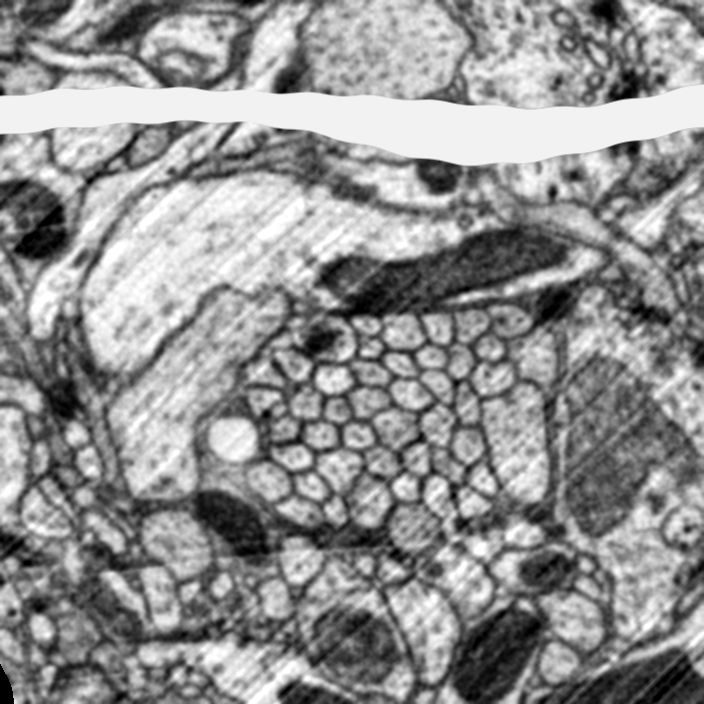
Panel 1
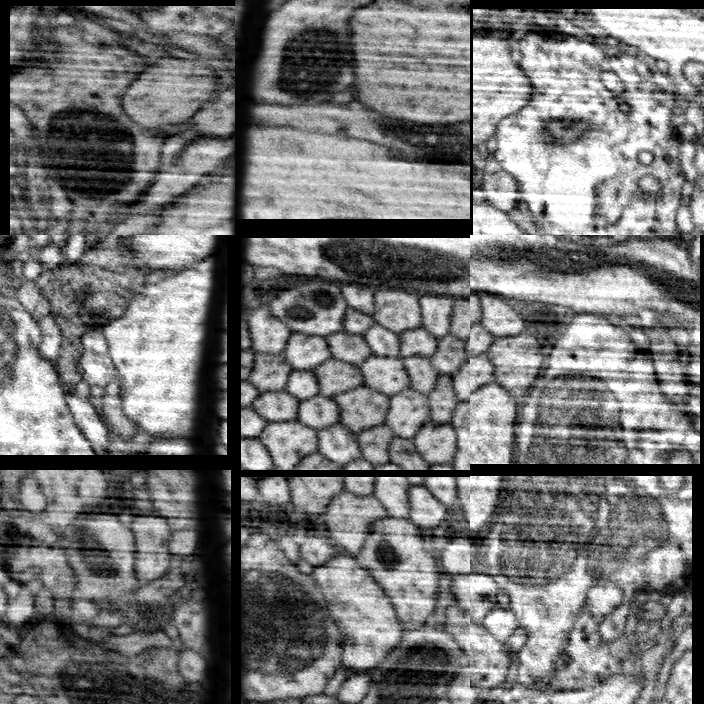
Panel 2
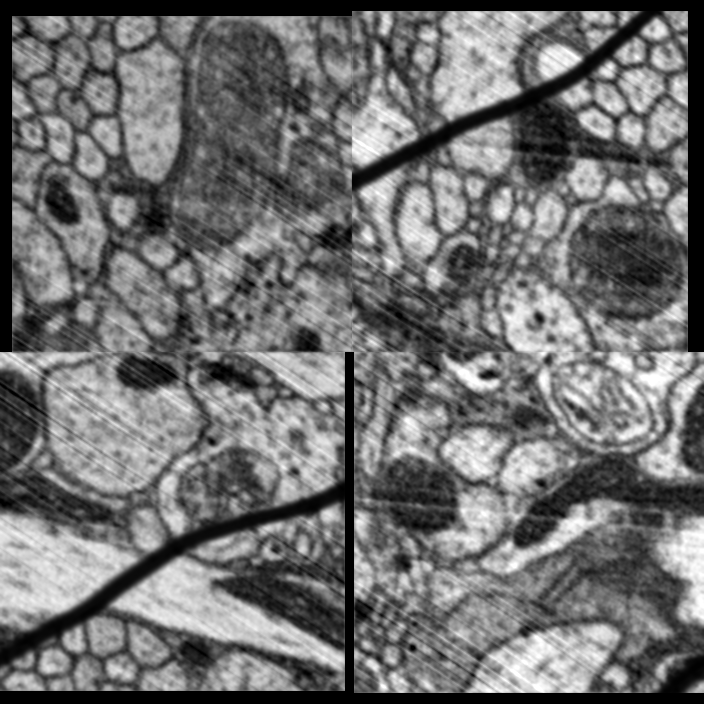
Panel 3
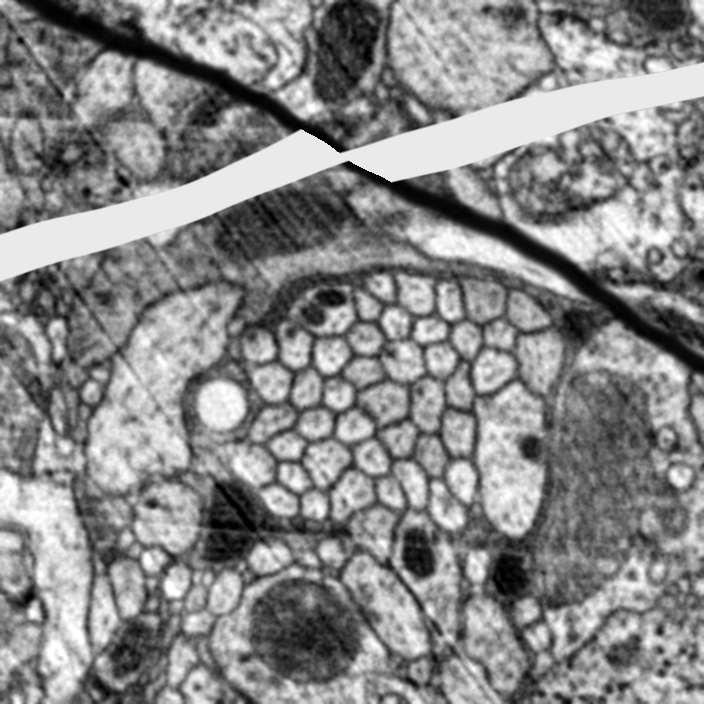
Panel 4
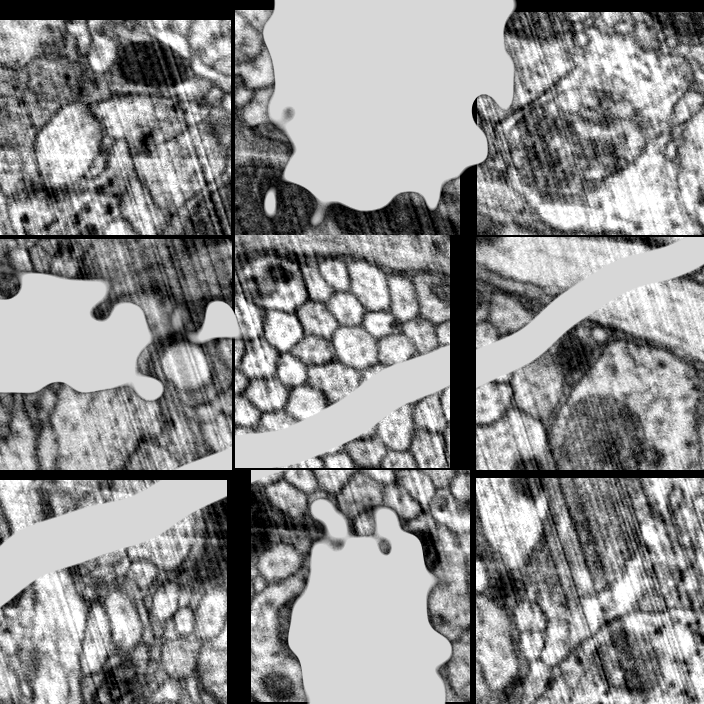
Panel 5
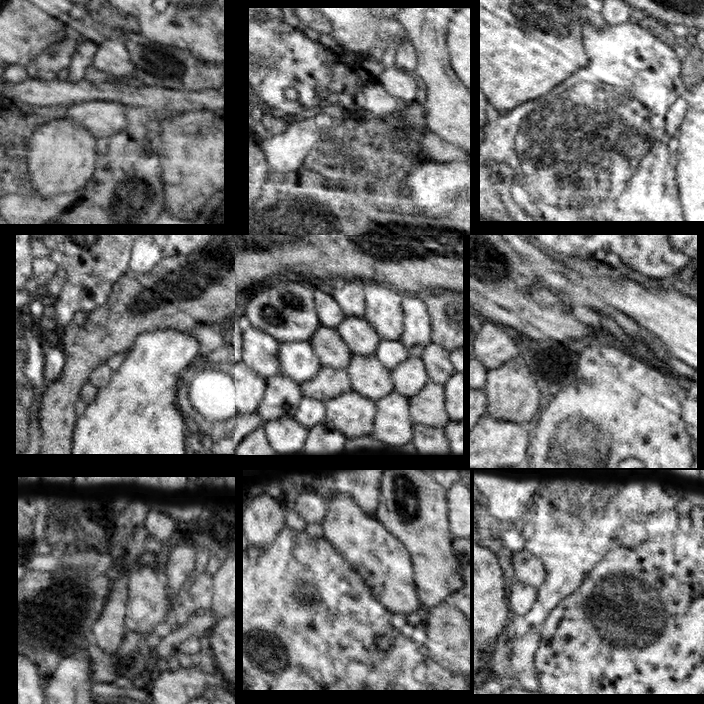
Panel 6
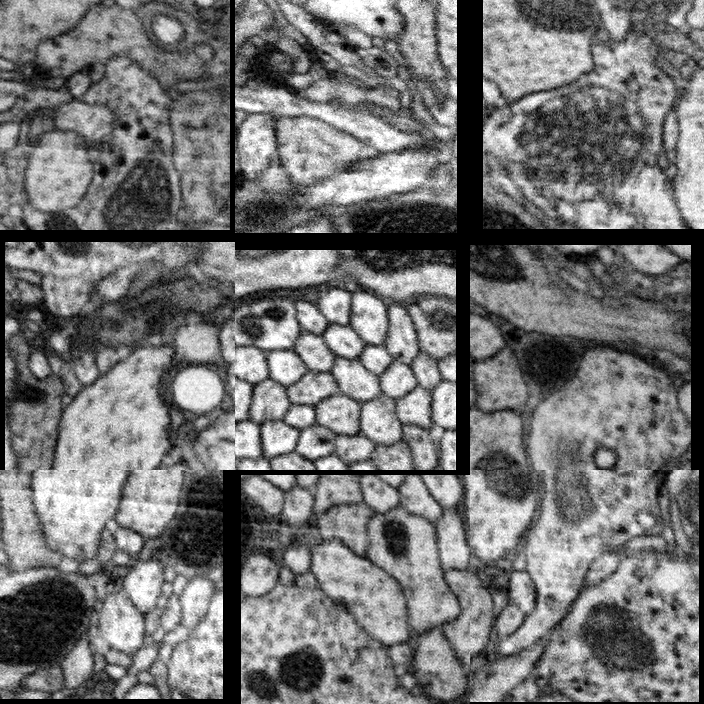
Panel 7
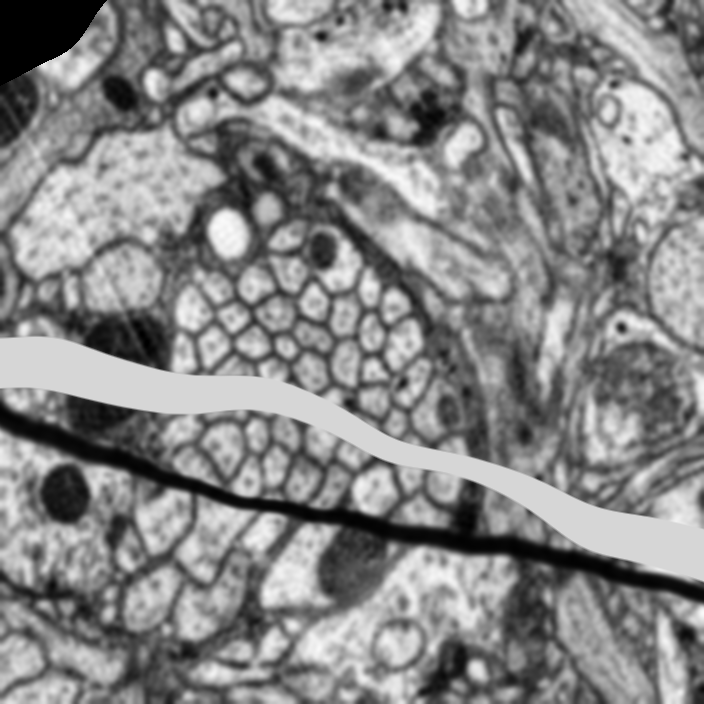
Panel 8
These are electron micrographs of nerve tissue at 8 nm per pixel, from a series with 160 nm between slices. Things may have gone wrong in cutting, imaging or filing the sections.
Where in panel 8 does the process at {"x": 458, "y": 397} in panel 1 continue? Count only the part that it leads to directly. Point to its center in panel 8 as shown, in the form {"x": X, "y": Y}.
{"x": 355, "y": 454}

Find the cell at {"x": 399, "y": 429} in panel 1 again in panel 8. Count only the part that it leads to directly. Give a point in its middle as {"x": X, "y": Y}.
{"x": 310, "y": 371}

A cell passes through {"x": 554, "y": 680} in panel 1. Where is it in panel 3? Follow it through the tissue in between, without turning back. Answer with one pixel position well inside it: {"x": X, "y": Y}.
{"x": 119, "y": 331}

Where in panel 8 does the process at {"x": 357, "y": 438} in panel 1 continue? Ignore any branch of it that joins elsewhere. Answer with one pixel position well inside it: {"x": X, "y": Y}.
{"x": 274, "y": 372}

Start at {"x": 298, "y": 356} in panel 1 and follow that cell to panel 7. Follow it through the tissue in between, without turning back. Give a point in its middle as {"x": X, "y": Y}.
{"x": 250, "y": 364}

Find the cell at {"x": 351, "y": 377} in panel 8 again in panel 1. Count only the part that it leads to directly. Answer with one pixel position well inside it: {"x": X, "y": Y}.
{"x": 408, "y": 394}

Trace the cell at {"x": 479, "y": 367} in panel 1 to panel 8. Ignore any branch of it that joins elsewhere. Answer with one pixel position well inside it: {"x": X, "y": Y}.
{"x": 376, "y": 490}

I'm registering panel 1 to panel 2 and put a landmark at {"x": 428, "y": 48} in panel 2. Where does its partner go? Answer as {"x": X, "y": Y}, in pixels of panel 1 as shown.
{"x": 390, "y": 29}

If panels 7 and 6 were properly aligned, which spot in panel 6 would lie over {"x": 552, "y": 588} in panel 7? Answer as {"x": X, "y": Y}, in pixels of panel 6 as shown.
{"x": 563, "y": 558}

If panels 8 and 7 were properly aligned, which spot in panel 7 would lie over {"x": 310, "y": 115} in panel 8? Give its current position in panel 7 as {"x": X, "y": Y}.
{"x": 154, "y": 262}

